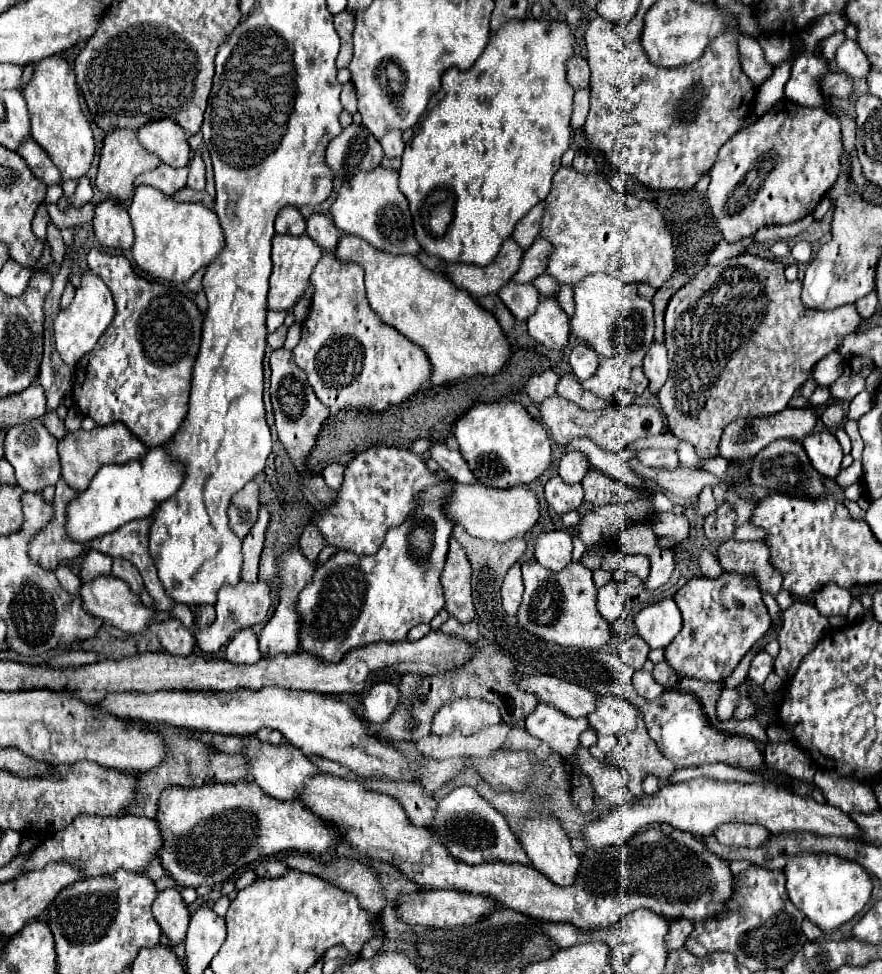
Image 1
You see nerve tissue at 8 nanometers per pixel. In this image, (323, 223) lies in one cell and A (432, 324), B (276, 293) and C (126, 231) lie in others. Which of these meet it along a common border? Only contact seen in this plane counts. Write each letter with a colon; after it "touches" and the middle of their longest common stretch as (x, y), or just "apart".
A: touches (337, 243)
B: touches (315, 241)
C: apart

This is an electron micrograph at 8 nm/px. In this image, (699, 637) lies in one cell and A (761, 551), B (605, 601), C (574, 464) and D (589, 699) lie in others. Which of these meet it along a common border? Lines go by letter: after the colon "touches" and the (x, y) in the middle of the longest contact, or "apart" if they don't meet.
A: touches (747, 574)
B: apart
C: apart
D: apart

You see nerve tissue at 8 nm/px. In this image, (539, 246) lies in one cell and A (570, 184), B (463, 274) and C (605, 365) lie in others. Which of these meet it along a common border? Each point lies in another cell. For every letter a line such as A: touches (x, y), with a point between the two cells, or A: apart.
A: touches (551, 250)
B: touches (521, 264)
C: apart

